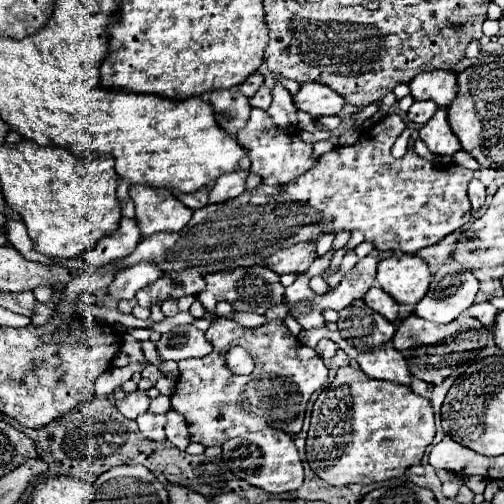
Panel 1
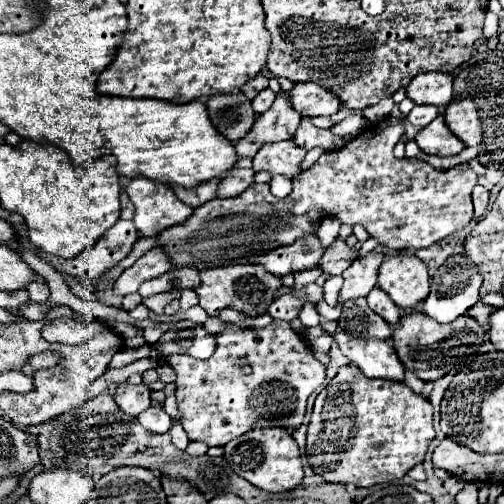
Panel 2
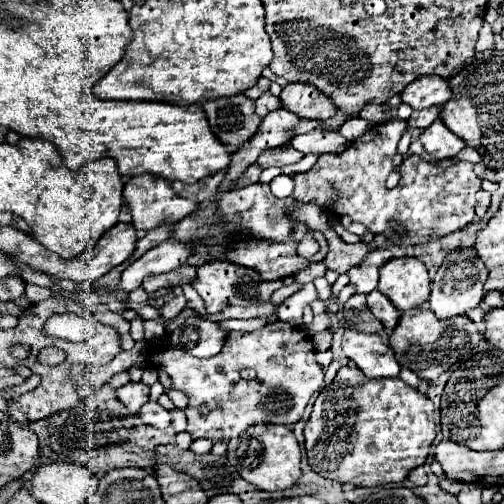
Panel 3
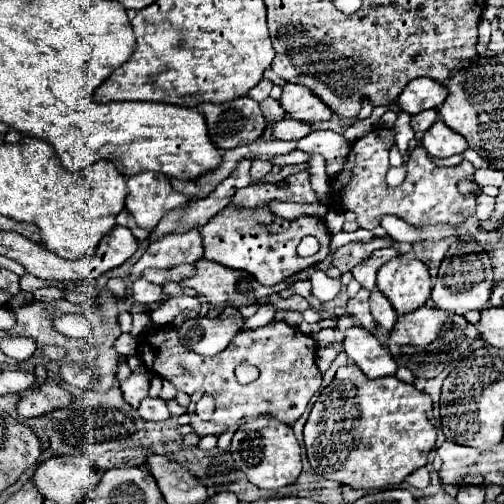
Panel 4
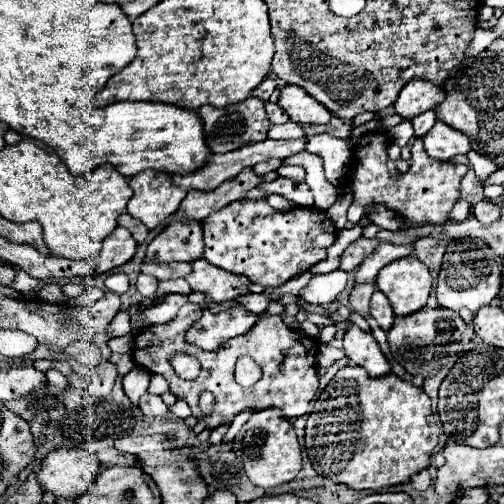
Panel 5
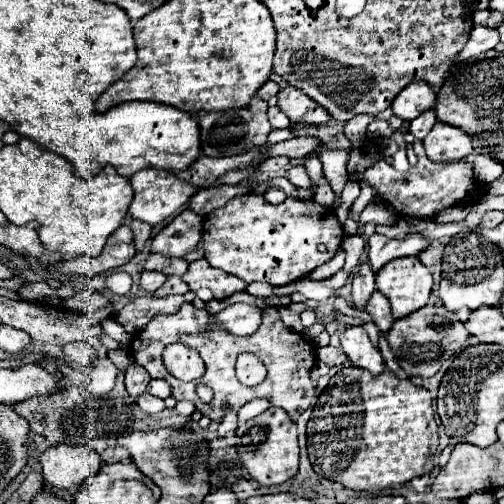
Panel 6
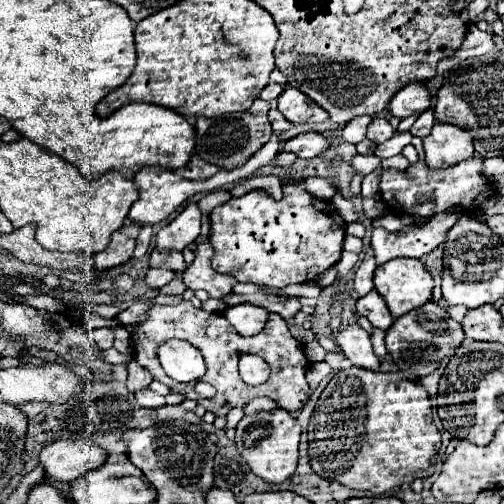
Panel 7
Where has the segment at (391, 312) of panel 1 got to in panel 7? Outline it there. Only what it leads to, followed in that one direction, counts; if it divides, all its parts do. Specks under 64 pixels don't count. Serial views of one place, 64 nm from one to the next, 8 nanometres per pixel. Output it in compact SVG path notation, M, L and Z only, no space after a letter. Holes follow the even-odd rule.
M376 290L368 292L366 296L362 296L356 302L356 312L360 316L366 316L372 322L372 326L376 326L380 330L388 330L392 326L392 322L394 322L384 298Z

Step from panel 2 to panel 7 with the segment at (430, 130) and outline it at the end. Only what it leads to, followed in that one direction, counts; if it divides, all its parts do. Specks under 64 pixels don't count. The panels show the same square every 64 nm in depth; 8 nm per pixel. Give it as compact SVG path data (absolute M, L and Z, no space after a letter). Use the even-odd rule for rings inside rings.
M436 122L432 132L424 138L424 152L430 168L446 168L474 154L472 136L458 126Z

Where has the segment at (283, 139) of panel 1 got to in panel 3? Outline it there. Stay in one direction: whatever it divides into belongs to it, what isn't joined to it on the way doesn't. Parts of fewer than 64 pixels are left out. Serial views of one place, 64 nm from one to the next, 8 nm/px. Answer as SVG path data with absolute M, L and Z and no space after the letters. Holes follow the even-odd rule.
M286 144L286 146L278 146L278 148L266 148L260 156L258 156L258 160L256 160L256 164L260 166L260 168L272 168L272 166L276 166L276 168L284 168L284 166L288 166L288 164L296 164L298 160L302 160L302 152L298 152L296 148L292 148L290 144Z

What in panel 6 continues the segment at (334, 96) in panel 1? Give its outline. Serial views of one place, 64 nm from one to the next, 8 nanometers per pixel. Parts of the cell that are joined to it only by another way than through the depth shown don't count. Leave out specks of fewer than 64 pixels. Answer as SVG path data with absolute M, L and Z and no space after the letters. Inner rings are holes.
M286 86L278 92L278 108L290 118L292 124L326 124L330 120L328 112L320 108L314 100L308 100L304 92L296 90L294 86Z

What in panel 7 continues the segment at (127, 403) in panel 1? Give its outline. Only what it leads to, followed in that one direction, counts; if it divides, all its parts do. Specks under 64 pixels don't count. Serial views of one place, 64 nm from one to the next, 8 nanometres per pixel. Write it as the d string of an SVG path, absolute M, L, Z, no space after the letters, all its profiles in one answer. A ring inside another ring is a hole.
M132 360L128 364L128 382L126 382L128 390L138 392L142 388L148 388L150 382L152 382L152 376L148 376L148 370L142 368L140 364L136 364L136 360Z

